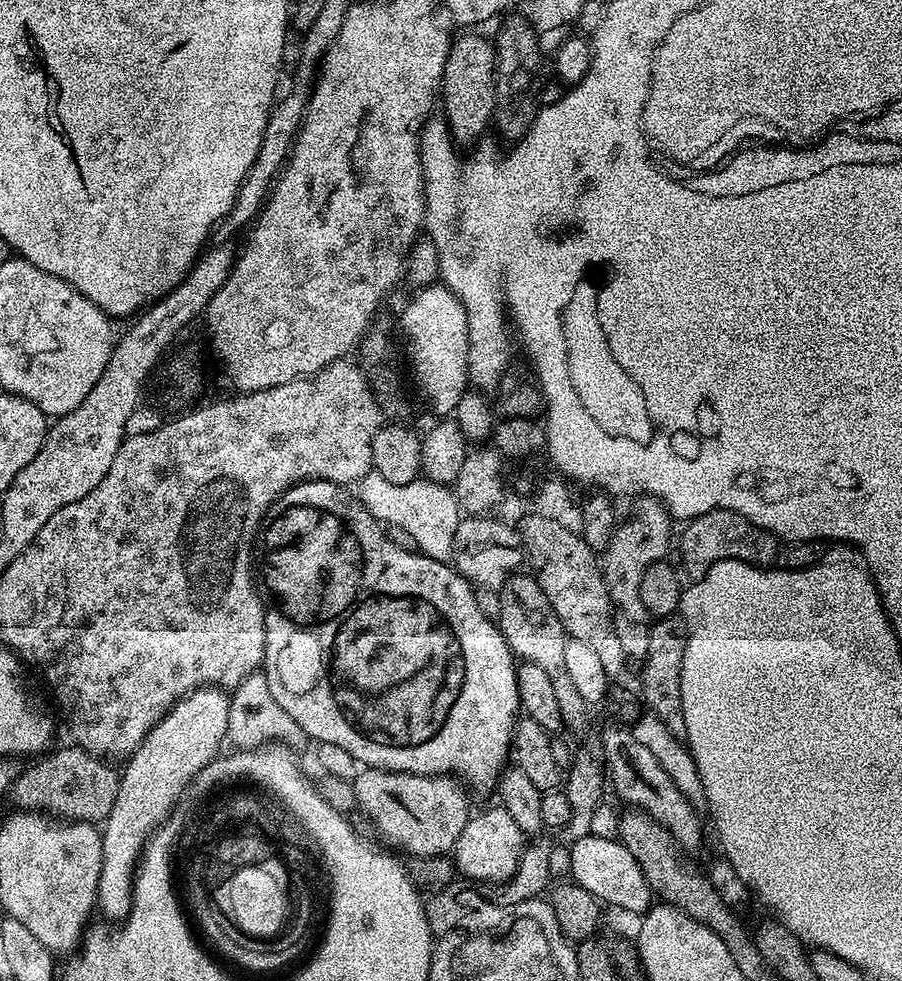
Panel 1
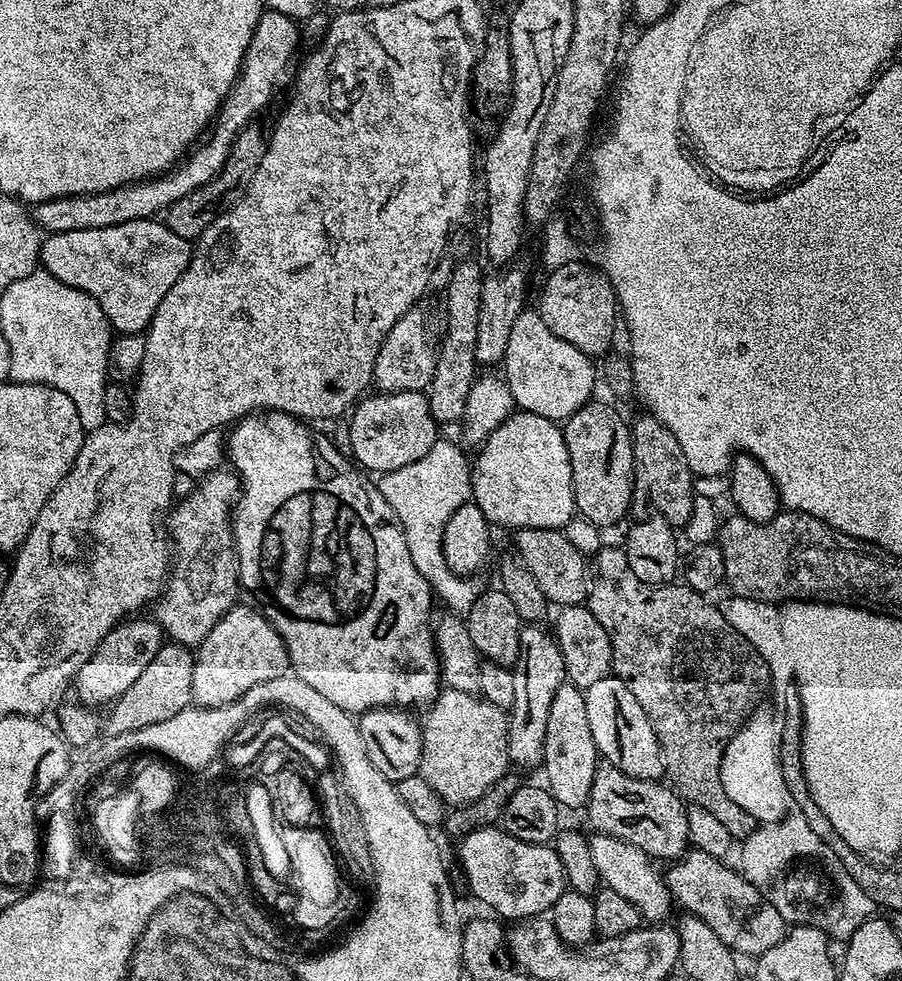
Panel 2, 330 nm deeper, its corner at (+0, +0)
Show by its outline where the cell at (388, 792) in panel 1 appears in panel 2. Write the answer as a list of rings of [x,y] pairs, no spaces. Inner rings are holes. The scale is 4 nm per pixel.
[[[449,687],[441,691],[427,712],[428,717],[423,717],[422,720],[424,737],[418,775],[426,778],[426,782],[430,782],[434,790],[438,790],[445,805],[459,806],[474,802],[474,798],[486,794],[486,790],[490,790],[490,786],[494,786],[494,782],[498,782],[498,778],[502,778],[509,771],[508,712],[488,703],[479,695]]]

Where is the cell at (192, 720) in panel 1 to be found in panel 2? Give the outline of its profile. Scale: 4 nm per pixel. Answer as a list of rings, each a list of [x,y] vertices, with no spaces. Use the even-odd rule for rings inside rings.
[[[237,603],[195,649],[192,699],[199,707],[226,706],[240,700],[250,686],[289,675],[288,651],[278,630],[274,630],[263,612],[252,608]]]

